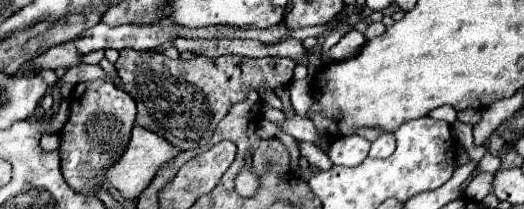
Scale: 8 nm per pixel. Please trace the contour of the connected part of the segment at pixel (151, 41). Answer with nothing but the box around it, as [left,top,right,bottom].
[75,24,179,54]

